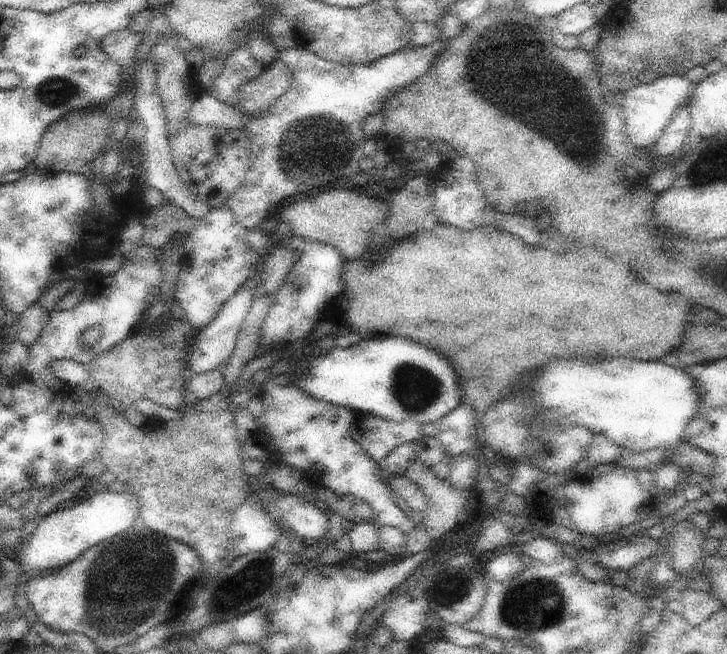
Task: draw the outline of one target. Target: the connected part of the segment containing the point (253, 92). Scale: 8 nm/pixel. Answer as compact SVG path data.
M276 59L266 66L263 74L239 87L239 103L233 107L248 117L266 115L294 82L293 73Z

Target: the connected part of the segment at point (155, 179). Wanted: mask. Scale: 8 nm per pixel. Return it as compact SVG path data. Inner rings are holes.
M153 50L151 54L140 64L136 71L136 96L134 113L141 119L145 127L145 148L147 159L146 172L147 183L158 189L166 199L173 201L185 214L193 217L196 222L200 221L206 214L210 213L210 206L202 198L192 193L179 178L179 172L174 167L171 158L171 145L169 144L169 129L164 117L161 97L157 90L156 70L153 64Z

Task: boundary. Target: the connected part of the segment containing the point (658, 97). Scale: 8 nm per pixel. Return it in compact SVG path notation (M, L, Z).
M667 75L652 83L638 84L620 96L618 101L623 110L628 141L642 150L654 145L694 92L695 85L690 80L679 75Z

